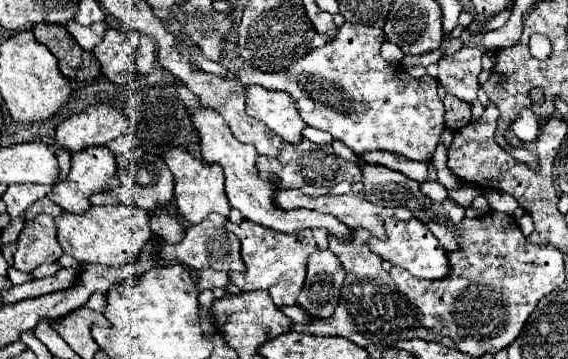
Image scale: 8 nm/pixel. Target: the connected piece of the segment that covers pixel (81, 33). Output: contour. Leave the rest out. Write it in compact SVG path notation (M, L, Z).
M68 21L64 27L78 41L78 45L82 49L86 49L86 51L92 51L94 45L98 45L98 41L102 41L104 31L106 31L106 23L104 21L94 23L94 25L88 25L88 27L82 27L76 21Z

